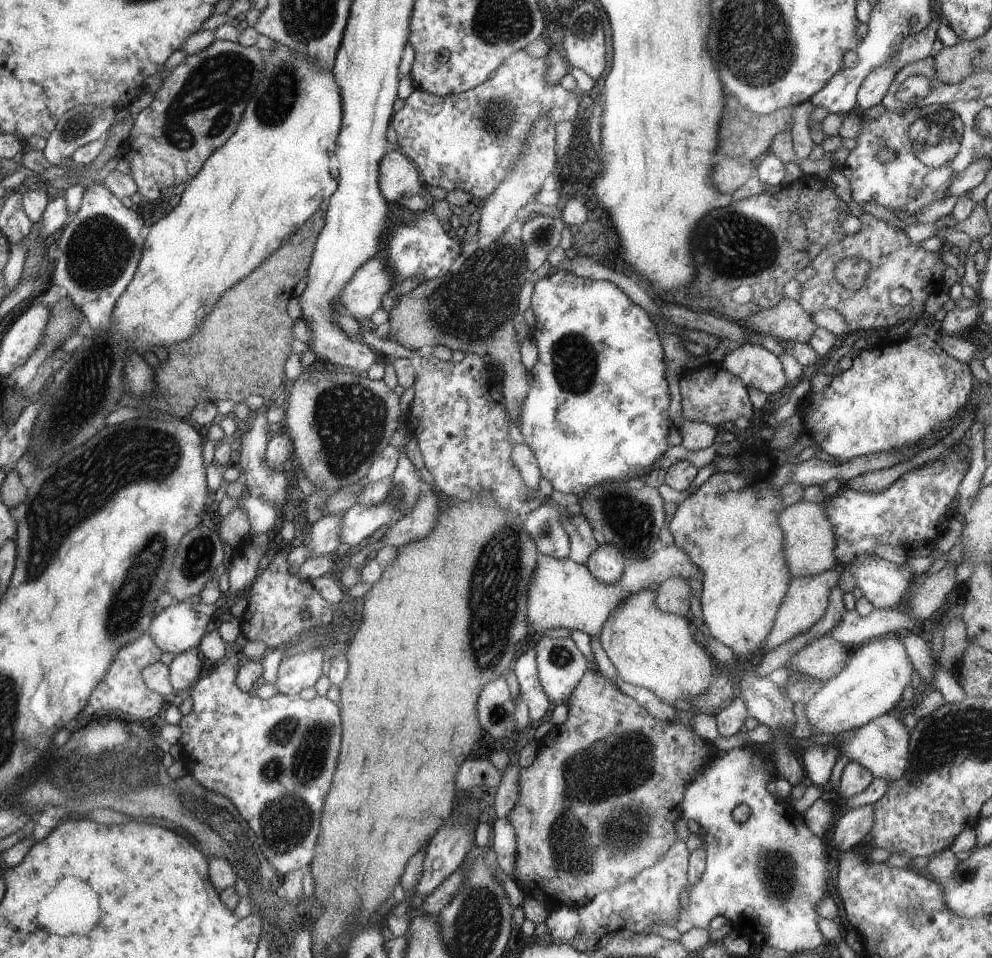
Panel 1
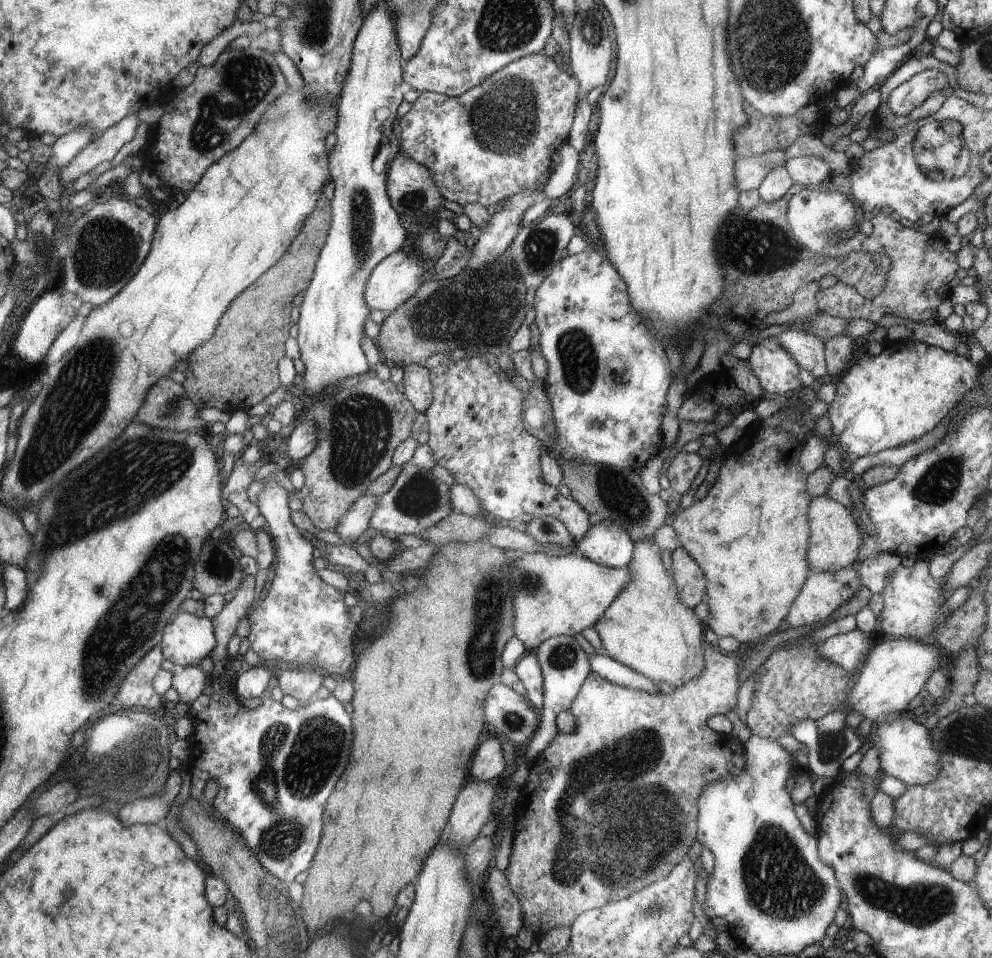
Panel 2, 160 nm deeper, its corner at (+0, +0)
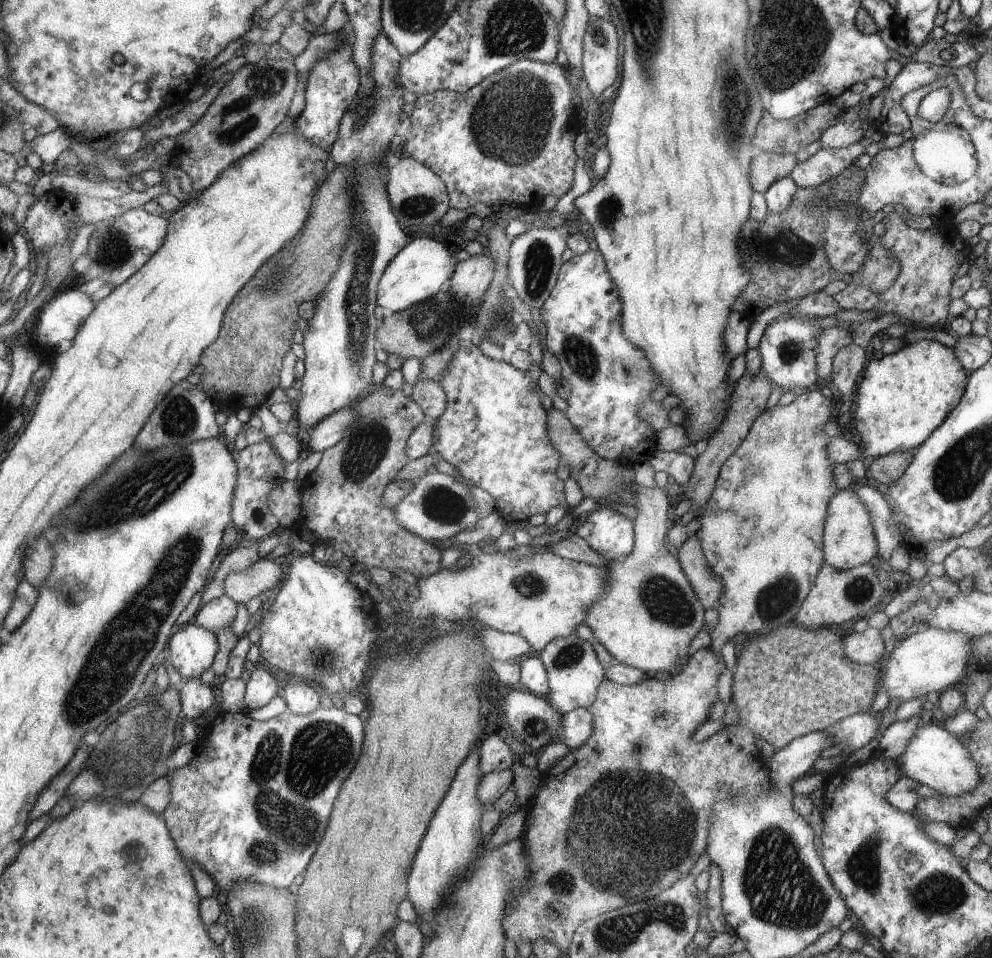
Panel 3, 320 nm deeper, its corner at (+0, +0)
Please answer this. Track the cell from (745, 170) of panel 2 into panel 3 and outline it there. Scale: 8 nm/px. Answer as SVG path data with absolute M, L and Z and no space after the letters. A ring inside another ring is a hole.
M755 153L750 172L753 191L763 194L778 178L789 177L798 162L795 155Z

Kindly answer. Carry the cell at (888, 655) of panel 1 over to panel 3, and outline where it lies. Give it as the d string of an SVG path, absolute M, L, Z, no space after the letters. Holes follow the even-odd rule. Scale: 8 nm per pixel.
M926 628L916 634L898 642L894 650L887 654L885 660L887 665L882 673L881 686L886 689L890 702L895 700L910 701L922 696L926 697L929 692L942 693L948 686L959 686L971 668L968 664L970 660L970 636L962 632L946 632L936 628Z

